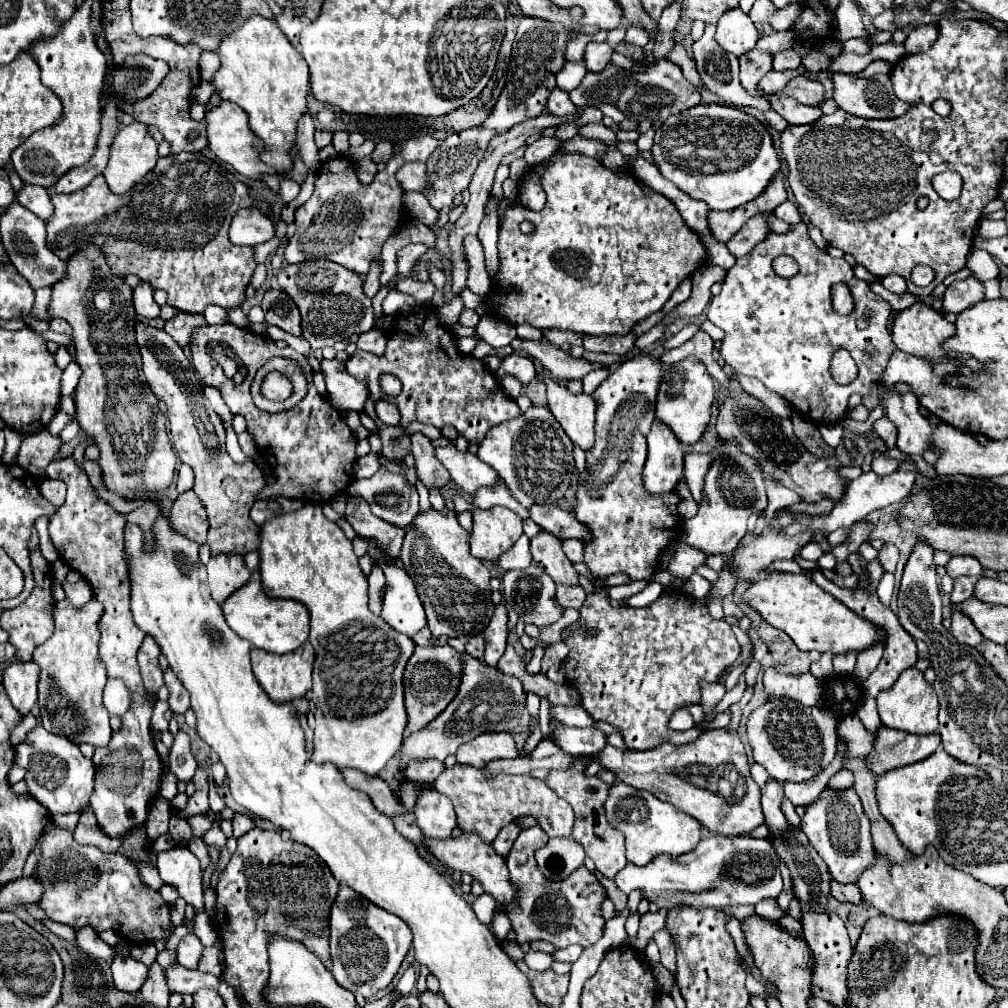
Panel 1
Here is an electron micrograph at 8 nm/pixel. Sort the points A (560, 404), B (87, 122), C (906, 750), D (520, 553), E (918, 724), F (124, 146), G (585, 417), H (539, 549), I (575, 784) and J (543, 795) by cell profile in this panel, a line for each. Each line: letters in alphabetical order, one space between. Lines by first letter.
A G
B
C
D
E
F
H
I
J

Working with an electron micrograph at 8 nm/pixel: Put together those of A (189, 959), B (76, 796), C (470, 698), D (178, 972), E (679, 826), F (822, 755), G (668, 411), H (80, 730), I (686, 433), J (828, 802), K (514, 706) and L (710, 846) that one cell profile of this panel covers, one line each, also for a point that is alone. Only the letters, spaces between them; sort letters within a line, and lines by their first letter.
A
B
C K
D
E
F
G I
H
J
L

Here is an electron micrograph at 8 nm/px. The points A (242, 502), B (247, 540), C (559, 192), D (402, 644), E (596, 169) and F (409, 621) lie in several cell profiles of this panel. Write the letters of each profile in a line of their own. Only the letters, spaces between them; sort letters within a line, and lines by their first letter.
A B
C E
D
F

